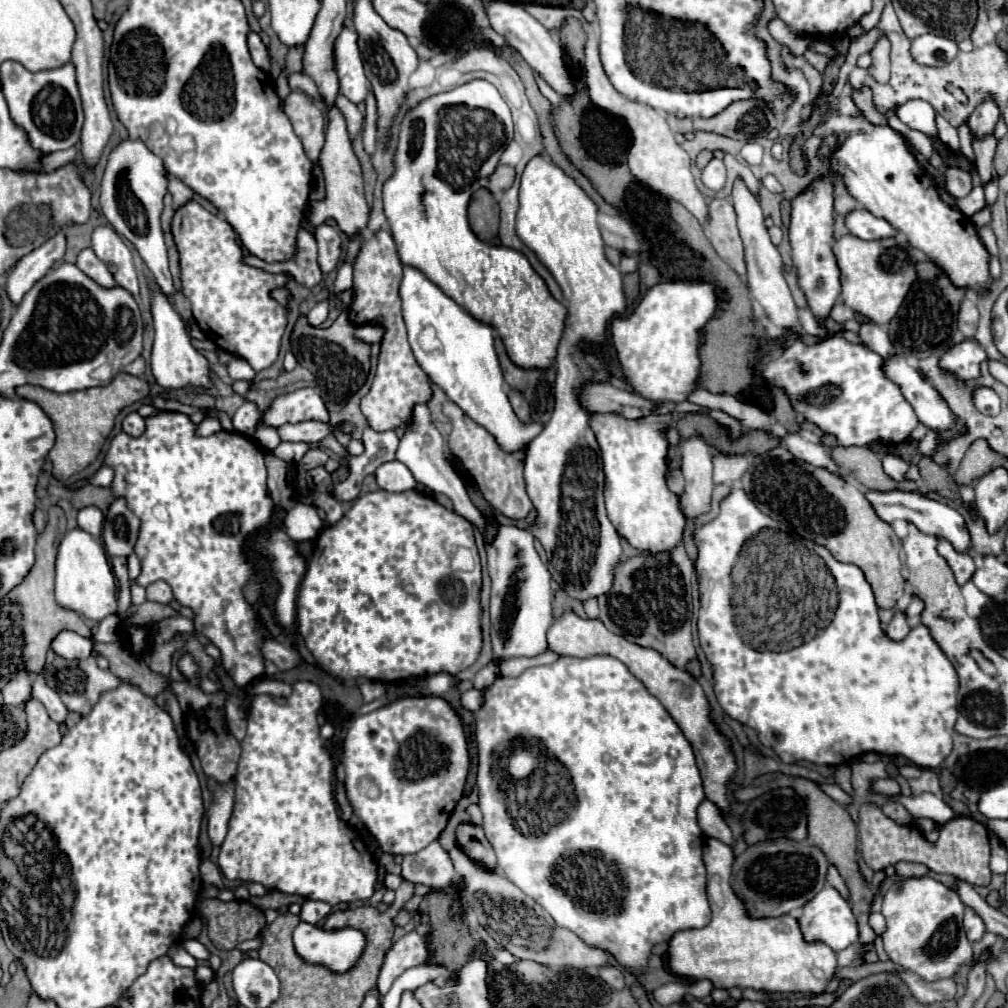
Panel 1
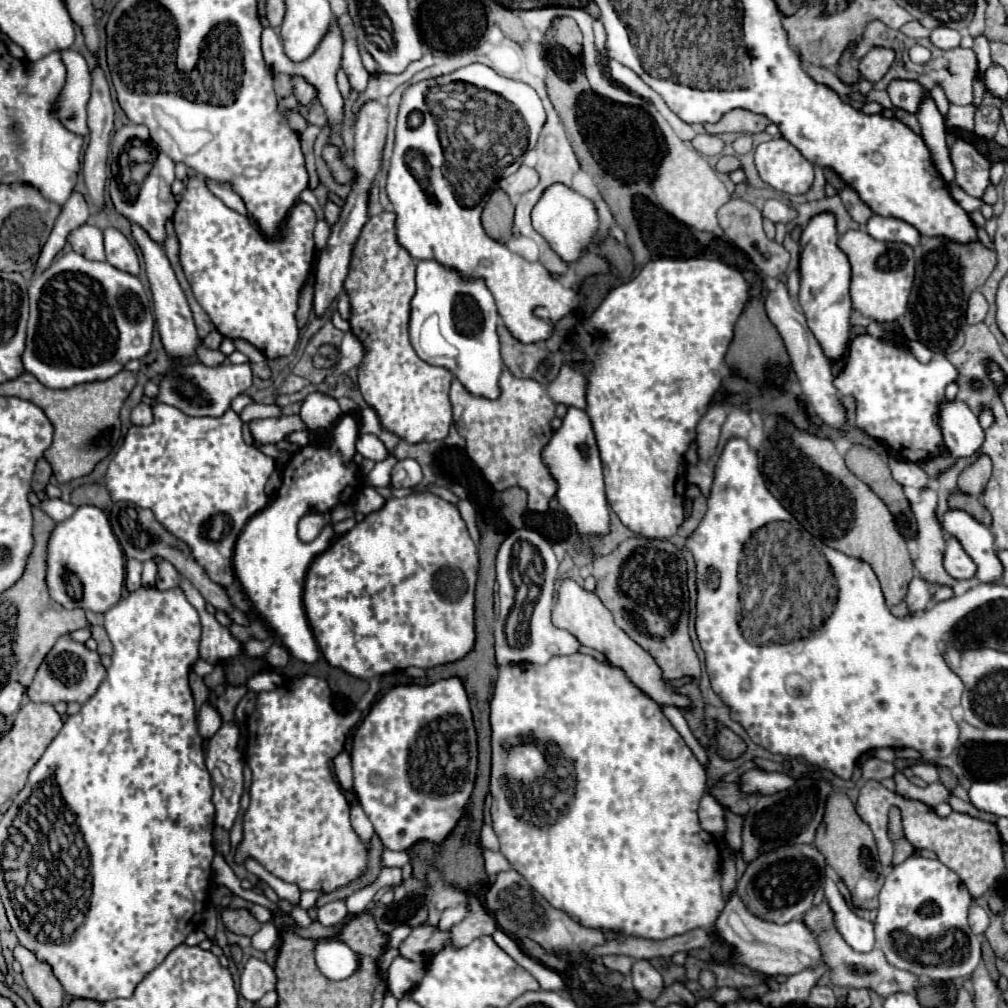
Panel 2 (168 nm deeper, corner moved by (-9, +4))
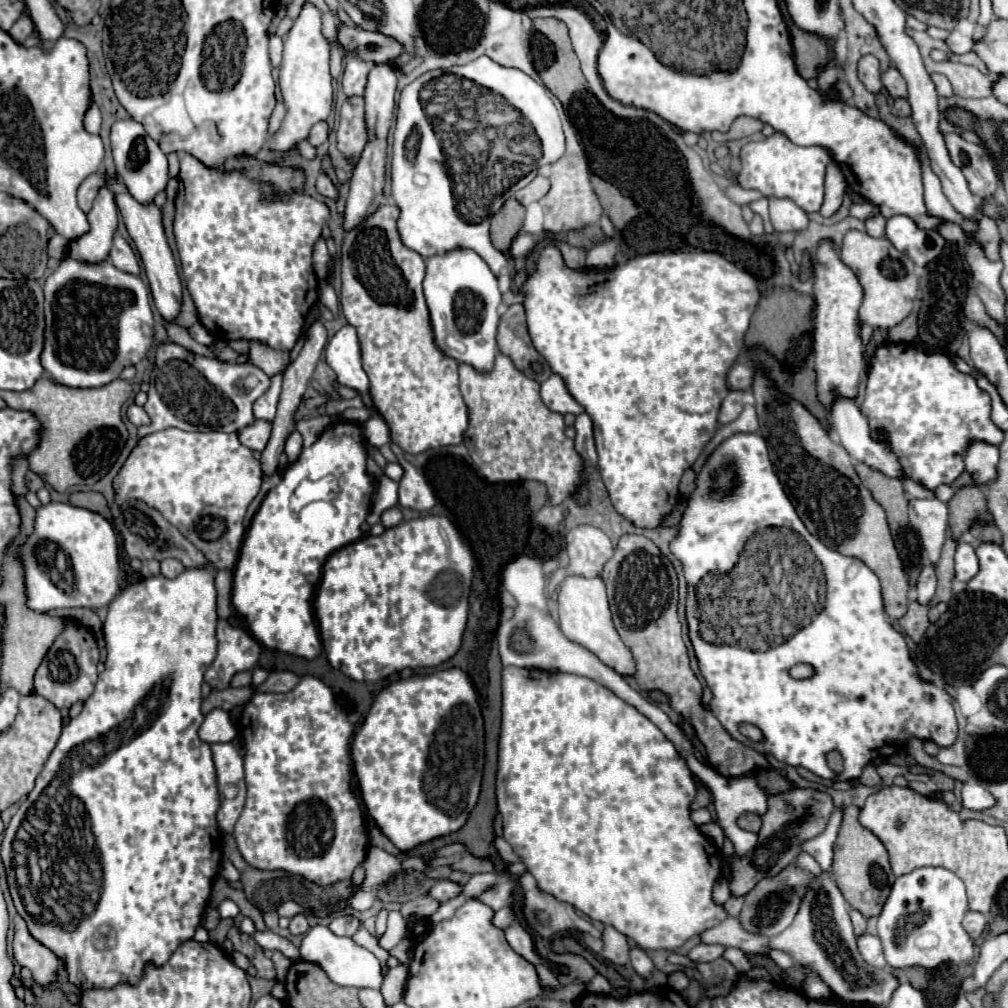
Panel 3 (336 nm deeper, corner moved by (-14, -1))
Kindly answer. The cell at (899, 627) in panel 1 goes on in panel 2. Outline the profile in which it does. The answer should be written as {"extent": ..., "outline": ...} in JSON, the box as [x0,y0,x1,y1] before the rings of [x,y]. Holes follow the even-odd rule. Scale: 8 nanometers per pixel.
{"extent":[906,577,932,615],"outline":[[[914,577],[910,581],[910,587],[908,587],[906,605],[908,605],[910,615],[916,615],[918,611],[926,611],[932,605],[932,589],[930,589],[930,583],[926,583],[920,577]]]}

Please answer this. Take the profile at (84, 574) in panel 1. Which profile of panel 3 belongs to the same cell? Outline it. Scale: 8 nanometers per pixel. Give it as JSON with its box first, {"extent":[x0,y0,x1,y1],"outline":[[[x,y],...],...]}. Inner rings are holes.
{"extent":[19,502,119,612],"outline":[[[63,502],[35,508],[35,526],[19,550],[23,562],[27,608],[49,612],[55,608],[99,608],[119,592],[119,542],[113,526],[91,510]]]}

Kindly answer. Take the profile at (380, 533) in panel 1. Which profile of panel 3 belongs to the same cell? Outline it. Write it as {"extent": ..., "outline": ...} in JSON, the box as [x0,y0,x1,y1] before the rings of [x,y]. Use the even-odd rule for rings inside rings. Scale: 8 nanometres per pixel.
{"extent":[315,516,475,682],"outline":[[[425,516],[425,518],[415,518],[409,522],[403,522],[395,528],[387,528],[381,536],[369,536],[365,540],[353,542],[349,546],[343,546],[341,550],[333,552],[331,558],[327,560],[323,568],[323,578],[321,586],[315,598],[315,610],[319,616],[319,630],[321,630],[321,642],[325,648],[325,654],[331,662],[333,668],[341,670],[349,678],[357,682],[377,682],[381,678],[387,678],[395,672],[401,672],[403,668],[425,668],[425,666],[439,666],[441,662],[449,660],[461,646],[465,622],[467,622],[467,598],[471,590],[471,580],[473,580],[473,568],[475,568],[475,558],[471,554],[471,548],[463,542],[461,534],[457,532],[455,524],[447,516]]]}

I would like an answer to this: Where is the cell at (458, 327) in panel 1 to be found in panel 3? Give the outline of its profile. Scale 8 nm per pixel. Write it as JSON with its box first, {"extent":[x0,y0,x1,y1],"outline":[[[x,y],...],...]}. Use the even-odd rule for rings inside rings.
{"extent":[423,248,501,372],"outline":[[[455,248],[445,254],[431,256],[427,260],[427,276],[423,280],[423,290],[431,312],[437,346],[443,348],[457,362],[467,362],[479,372],[491,370],[497,354],[495,334],[499,324],[497,308],[501,304],[501,292],[497,288],[497,278],[489,270],[487,262],[469,248]],[[449,334],[465,344],[463,354],[447,348],[445,340]]]}

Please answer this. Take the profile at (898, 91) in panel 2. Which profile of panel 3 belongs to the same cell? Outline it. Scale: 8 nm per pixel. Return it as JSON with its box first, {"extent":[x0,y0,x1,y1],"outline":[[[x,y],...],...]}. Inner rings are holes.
{"extent":[881,68,907,98],"outline":[[[887,68],[881,72],[881,82],[889,90],[893,98],[905,98],[907,96],[907,84],[897,68]]]}

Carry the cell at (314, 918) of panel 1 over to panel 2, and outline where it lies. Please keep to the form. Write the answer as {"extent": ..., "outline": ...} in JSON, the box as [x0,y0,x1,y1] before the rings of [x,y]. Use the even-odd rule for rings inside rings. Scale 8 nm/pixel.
{"extent":[318,901,348,927],"outline":[[[332,901],[332,903],[318,909],[318,921],[326,927],[340,925],[346,917],[348,917],[348,909],[346,909],[344,901]]]}

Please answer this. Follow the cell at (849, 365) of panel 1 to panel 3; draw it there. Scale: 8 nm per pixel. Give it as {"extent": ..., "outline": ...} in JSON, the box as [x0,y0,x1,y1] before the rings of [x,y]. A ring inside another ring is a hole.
{"extent":[861,344,1005,490],"outline":[[[885,344],[877,348],[875,356],[871,358],[871,372],[861,412],[869,420],[871,430],[885,432],[887,428],[887,442],[897,454],[905,476],[927,490],[935,490],[939,484],[953,484],[961,476],[965,470],[965,452],[971,442],[999,446],[1005,438],[1003,430],[999,430],[989,418],[989,394],[977,386],[971,374],[959,372],[945,354],[927,354],[909,344]]]}

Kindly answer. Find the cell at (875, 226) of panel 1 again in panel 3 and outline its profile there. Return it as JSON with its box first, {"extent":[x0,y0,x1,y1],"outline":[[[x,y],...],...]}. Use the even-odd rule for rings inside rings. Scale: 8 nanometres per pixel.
{"extent":[887,216,945,266],"outline":[[[893,216],[887,220],[887,240],[903,250],[917,266],[927,266],[943,252],[945,238],[937,230],[919,228],[909,216]]]}

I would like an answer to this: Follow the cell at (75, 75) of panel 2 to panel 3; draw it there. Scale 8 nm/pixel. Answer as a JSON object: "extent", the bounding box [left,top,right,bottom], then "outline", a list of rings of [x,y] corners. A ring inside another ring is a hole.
{"extent":[85,104,101,134],"outline":[[[93,104],[87,114],[85,114],[85,130],[91,132],[91,134],[99,134],[99,128],[101,128],[101,112],[99,108]]]}

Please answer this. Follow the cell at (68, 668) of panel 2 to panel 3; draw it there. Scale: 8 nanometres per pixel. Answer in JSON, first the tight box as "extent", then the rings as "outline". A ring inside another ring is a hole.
{"extent":[35,620,99,708],"outline":[[[73,620],[63,622],[63,632],[55,638],[53,646],[45,654],[41,666],[35,672],[35,692],[53,702],[57,708],[71,708],[75,702],[85,702],[97,682],[99,650],[93,632]]]}

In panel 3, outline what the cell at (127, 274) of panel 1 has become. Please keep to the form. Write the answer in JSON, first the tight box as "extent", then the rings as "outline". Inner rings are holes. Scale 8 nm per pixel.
{"extent":[109,234,139,274],"outline":[[[115,234],[115,238],[113,238],[113,248],[109,252],[109,260],[115,268],[119,268],[123,272],[139,274],[139,262],[137,262],[131,246],[119,234]]]}

